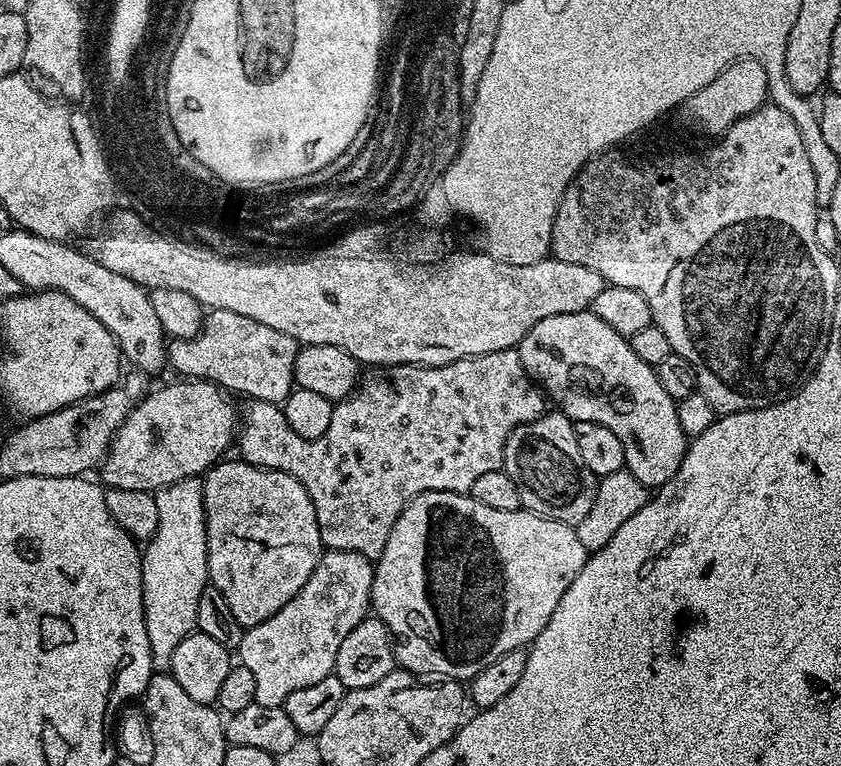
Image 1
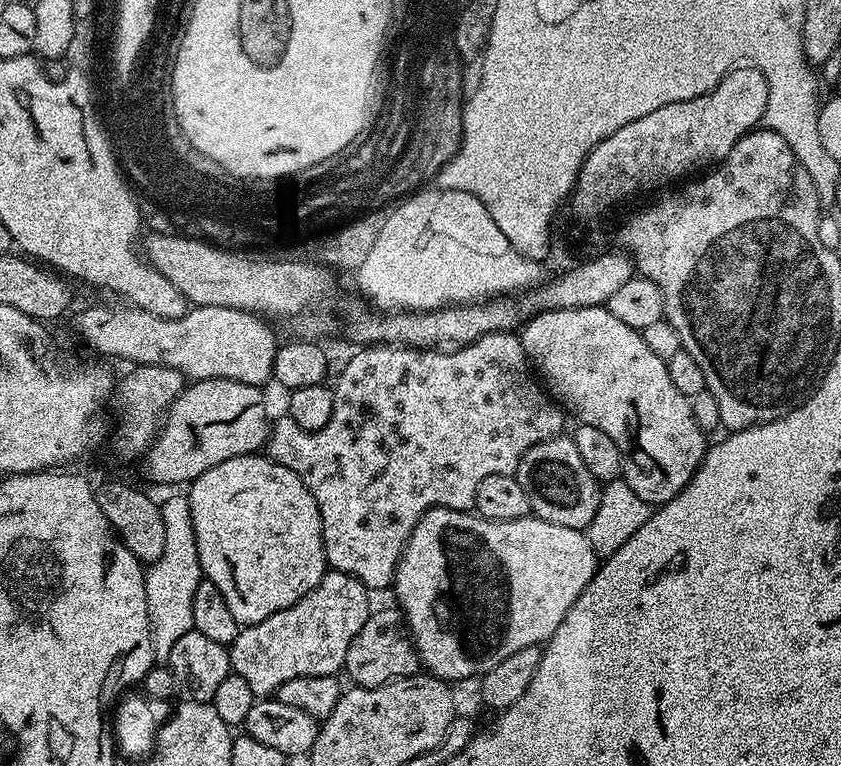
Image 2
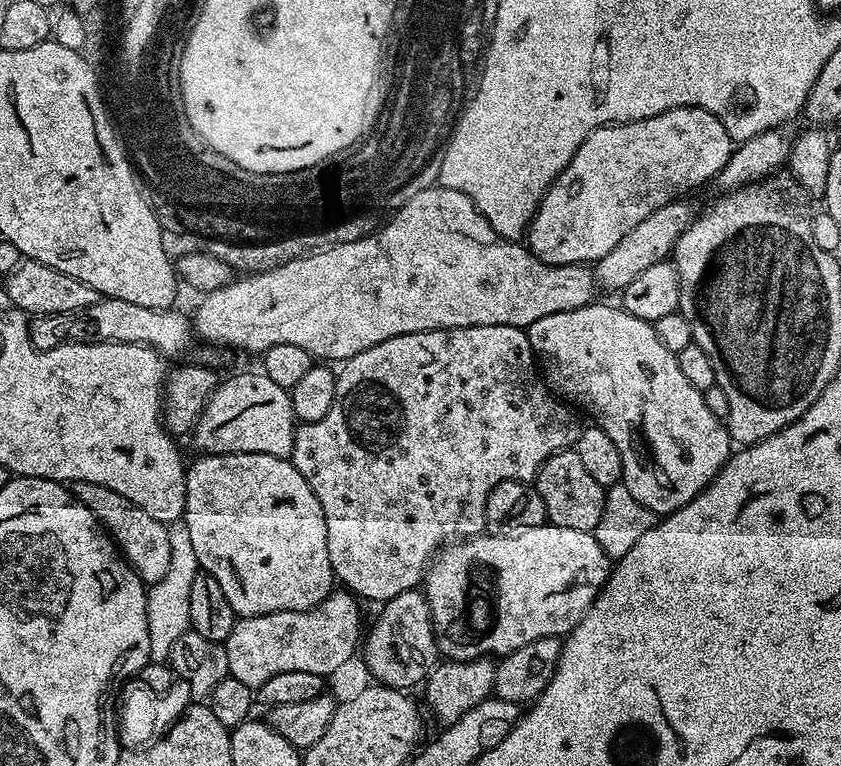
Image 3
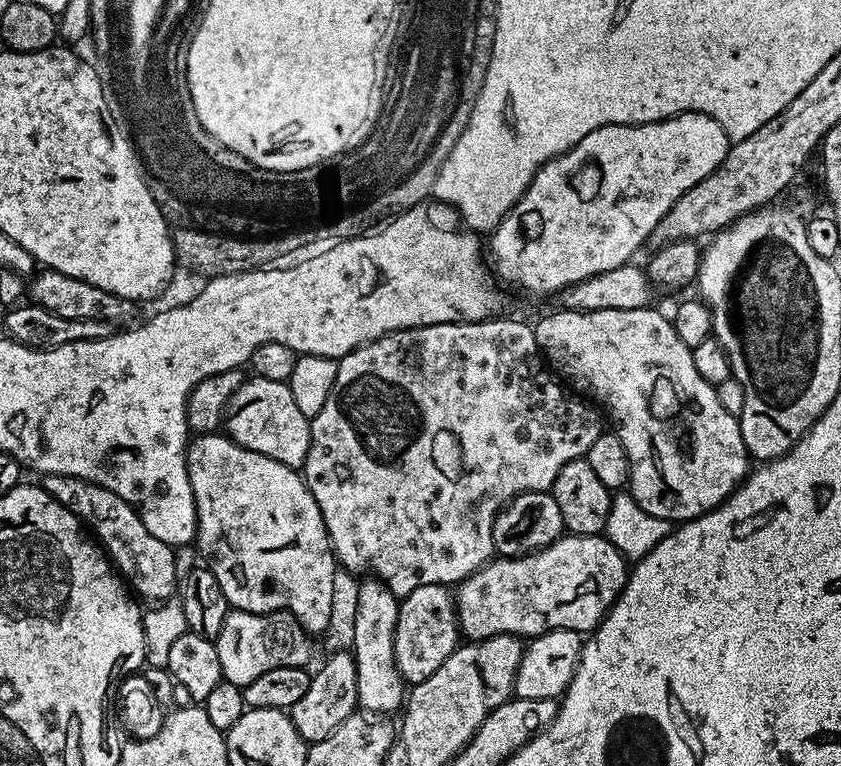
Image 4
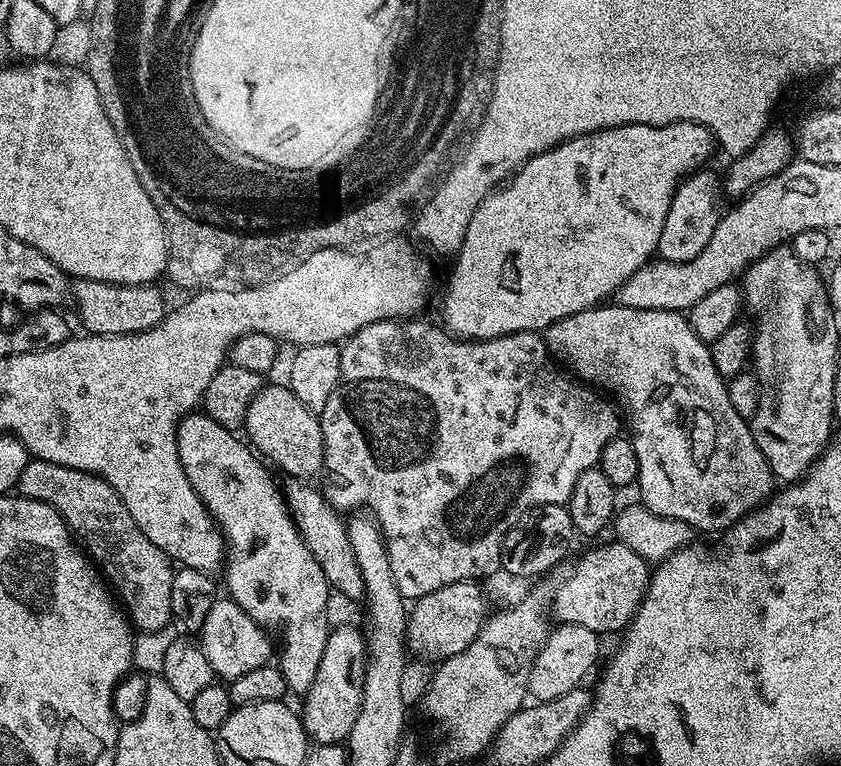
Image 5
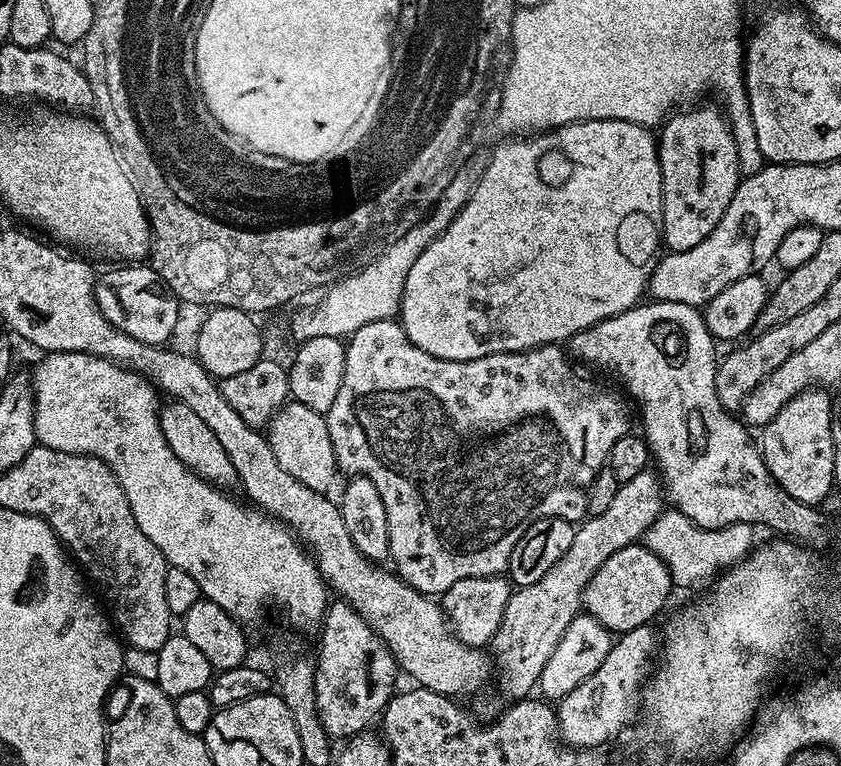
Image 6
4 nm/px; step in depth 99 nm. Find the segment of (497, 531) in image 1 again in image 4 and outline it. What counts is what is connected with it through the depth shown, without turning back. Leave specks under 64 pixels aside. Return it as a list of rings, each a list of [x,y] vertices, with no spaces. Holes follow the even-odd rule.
[[[565,534],[550,546],[529,556],[493,558],[474,574],[461,580],[454,592],[456,620],[465,641],[485,640],[495,636],[531,638],[550,630],[574,630],[591,633],[618,597],[628,581],[629,561],[603,535]]]

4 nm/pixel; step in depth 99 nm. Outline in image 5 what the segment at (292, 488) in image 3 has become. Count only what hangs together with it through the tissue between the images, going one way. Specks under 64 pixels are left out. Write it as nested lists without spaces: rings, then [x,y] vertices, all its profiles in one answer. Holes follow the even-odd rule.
[[[193,410],[180,419],[176,427],[176,456],[182,462],[182,470],[186,470],[186,478],[190,478],[190,486],[194,486],[198,498],[208,507],[208,512],[224,537],[226,555],[222,573],[224,584],[228,587],[227,595],[239,608],[246,610],[246,614],[250,614],[250,618],[254,618],[261,628],[277,628],[280,631],[284,649],[278,652],[279,670],[286,678],[289,693],[306,694],[314,682],[314,674],[318,674],[318,662],[322,662],[322,654],[326,654],[330,631],[330,585],[326,574],[322,574],[322,566],[318,566],[318,558],[310,554],[306,542],[300,537],[281,485],[276,485],[275,478],[268,473],[269,465],[243,439],[240,441],[236,438],[236,432],[226,430],[214,422],[214,418],[204,415],[203,411]]]

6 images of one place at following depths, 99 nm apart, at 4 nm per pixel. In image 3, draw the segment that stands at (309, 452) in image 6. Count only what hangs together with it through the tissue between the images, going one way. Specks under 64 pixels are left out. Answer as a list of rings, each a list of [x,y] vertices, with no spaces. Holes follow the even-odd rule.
[[[263,371],[240,372],[237,376],[221,379],[208,404],[202,410],[196,427],[190,433],[190,440],[200,447],[204,454],[221,456],[222,454],[270,454],[271,456],[291,457],[294,446],[294,434],[298,421],[292,409],[292,397],[289,389],[270,382]]]

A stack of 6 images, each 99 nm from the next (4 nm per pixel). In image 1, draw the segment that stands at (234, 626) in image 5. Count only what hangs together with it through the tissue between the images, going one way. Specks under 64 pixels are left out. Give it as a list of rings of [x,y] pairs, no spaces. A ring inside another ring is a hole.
[[[325,551],[306,586],[278,614],[245,631],[238,660],[254,674],[256,703],[279,708],[294,690],[314,686],[314,682],[333,675],[338,646],[369,615],[373,567],[373,561],[357,552]]]

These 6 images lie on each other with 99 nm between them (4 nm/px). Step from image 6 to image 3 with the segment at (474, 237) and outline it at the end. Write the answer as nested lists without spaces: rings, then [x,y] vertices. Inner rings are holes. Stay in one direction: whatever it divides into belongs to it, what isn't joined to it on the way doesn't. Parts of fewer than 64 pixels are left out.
[[[675,108],[666,110],[662,114],[654,114],[654,118],[635,120],[625,124],[605,124],[602,128],[595,128],[586,138],[586,142],[582,142],[582,146],[578,146],[578,150],[574,154],[574,158],[570,158],[566,170],[562,170],[562,174],[558,174],[556,181],[544,191],[544,197],[540,200],[536,213],[528,221],[526,247],[529,252],[533,252],[539,260],[547,264],[588,264],[600,260],[606,254],[610,254],[610,250],[614,250],[614,246],[618,246],[618,242],[622,242],[622,238],[626,238],[626,234],[630,234],[630,230],[634,230],[634,226],[638,226],[638,222],[642,222],[642,218],[654,214],[654,210],[658,210],[662,206],[687,197],[684,196],[687,192],[702,187],[707,180],[708,183],[715,181],[717,174],[722,171],[728,159],[732,157],[733,151],[734,141],[730,138],[720,117],[701,108]]]

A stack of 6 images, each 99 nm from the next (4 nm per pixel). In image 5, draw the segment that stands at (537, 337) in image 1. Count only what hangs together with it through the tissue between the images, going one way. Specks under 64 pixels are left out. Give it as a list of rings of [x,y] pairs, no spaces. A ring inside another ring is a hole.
[[[608,307],[587,308],[544,329],[548,353],[585,385],[600,390],[609,388],[624,399],[632,423],[630,439],[634,454],[638,454],[639,499],[644,507],[659,516],[686,522],[697,533],[723,533],[747,512],[759,508],[774,492],[772,471],[762,450],[758,450],[758,442],[754,442],[749,421],[734,410],[725,377],[718,374],[712,361],[712,349],[694,334],[687,315]]]

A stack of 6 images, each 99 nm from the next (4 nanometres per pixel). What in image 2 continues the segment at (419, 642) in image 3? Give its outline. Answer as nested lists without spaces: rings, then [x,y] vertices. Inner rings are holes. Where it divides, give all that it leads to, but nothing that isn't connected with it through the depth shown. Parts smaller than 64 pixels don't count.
[[[399,607],[380,608],[371,613],[366,622],[366,626],[362,626],[362,630],[358,630],[358,634],[354,638],[354,642],[350,642],[350,650],[344,659],[343,671],[348,672],[348,676],[352,679],[353,685],[362,688],[377,688],[383,684],[389,684],[391,680],[398,680],[405,676],[415,676],[421,671],[420,656],[416,652],[416,644],[412,640],[412,634],[408,631],[408,623],[404,620],[404,614]]]

